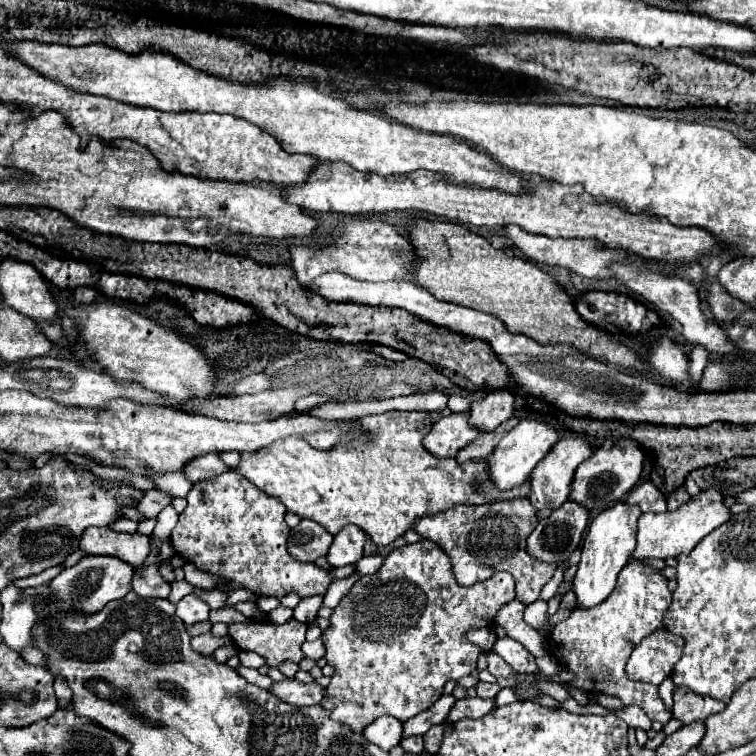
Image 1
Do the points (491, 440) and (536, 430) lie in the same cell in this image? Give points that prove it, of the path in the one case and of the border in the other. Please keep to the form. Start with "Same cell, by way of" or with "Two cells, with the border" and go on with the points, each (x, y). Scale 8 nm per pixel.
Two cells, with the border (486, 459), (494, 452), (494, 449), (498, 446), (498, 443), (500, 443), (500, 441), (519, 423), (520, 417)

